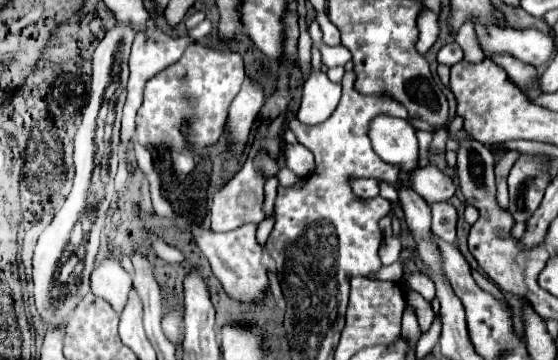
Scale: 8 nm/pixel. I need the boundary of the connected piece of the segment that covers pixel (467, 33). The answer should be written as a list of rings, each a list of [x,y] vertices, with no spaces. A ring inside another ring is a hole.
[[[470,19],[466,21],[461,26],[455,41],[461,46],[464,51],[464,59],[471,63],[478,63],[482,61],[485,56],[483,51],[480,49],[477,35],[474,29],[474,24]]]

